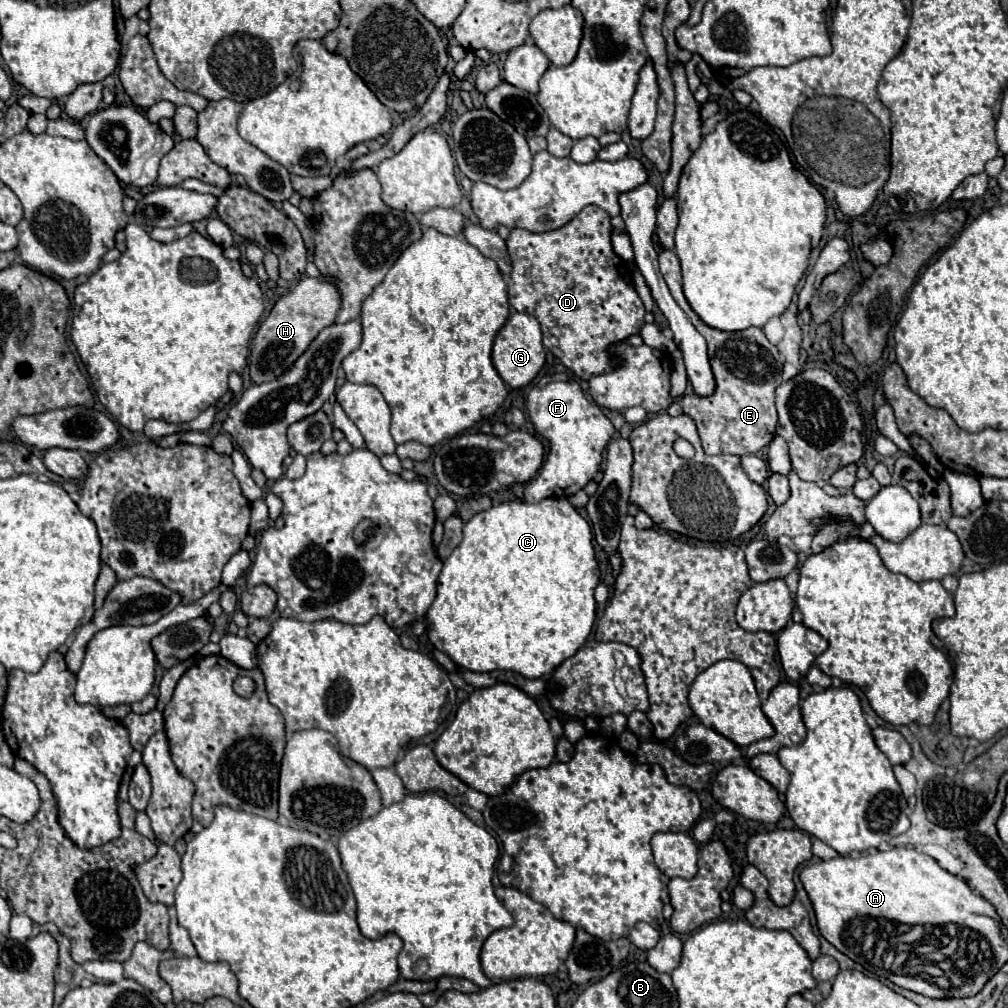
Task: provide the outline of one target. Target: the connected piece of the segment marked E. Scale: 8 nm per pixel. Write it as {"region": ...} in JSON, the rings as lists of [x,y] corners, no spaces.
{"region":[[[664,249],[658,255],[658,261],[660,261],[660,273],[666,279],[674,301],[682,307],[682,311],[688,315],[688,319],[694,323],[694,327],[708,341],[710,365],[712,365],[714,379],[716,379],[714,395],[700,397],[694,393],[686,393],[682,397],[684,413],[694,419],[702,445],[704,445],[704,451],[708,455],[758,453],[776,435],[778,415],[776,415],[776,407],[774,407],[774,391],[776,391],[776,385],[782,383],[782,365],[784,365],[782,355],[766,339],[764,331],[758,327],[724,333],[724,331],[704,325],[700,321],[700,317],[692,311],[692,307],[688,305],[688,301],[682,293],[682,273],[680,273],[680,261],[678,261],[676,253]]]}

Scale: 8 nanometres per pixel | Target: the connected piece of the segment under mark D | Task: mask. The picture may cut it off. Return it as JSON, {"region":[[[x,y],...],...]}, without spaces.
{"region":[[[588,205],[560,229],[530,233],[516,227],[506,239],[512,261],[508,279],[510,305],[538,319],[544,347],[584,381],[610,373],[620,365],[610,355],[610,347],[636,335],[646,315],[634,289],[632,273],[626,261],[614,253],[610,237],[610,215],[600,207]]]}

